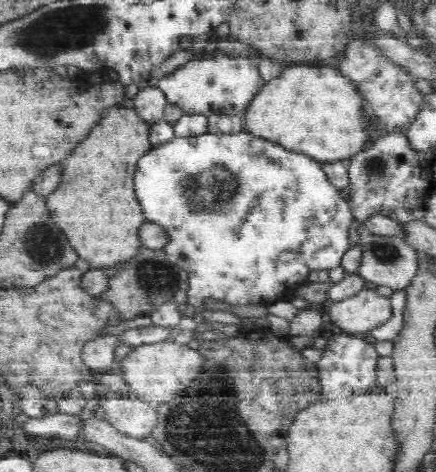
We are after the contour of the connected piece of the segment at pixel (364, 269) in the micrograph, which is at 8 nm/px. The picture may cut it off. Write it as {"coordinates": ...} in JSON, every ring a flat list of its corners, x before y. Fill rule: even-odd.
{"coordinates":[[368,235,360,237,357,245,362,247,362,261,358,274,365,280,379,285,386,285,393,290,406,289,417,273,420,255,416,254,413,247,402,237,382,237]]}

